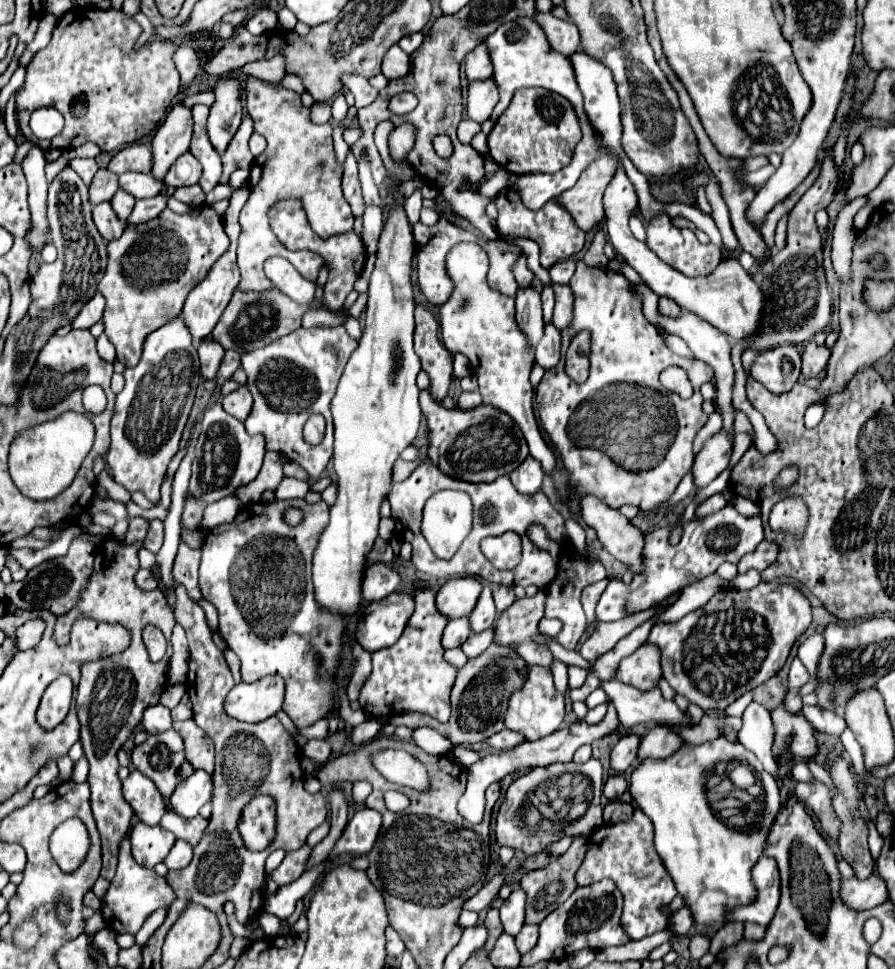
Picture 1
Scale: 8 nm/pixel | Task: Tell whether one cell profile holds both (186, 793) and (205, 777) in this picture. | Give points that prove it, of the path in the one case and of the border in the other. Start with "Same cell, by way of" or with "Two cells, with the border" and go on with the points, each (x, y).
Same cell, by way of (195, 786)

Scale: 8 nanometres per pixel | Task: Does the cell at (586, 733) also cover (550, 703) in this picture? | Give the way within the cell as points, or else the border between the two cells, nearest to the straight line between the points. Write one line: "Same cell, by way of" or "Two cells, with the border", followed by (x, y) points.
Two cells, with the border (526, 741), (537, 741), (545, 738), (545, 736), (553, 735), (553, 732), (559, 731), (566, 717), (564, 694)

